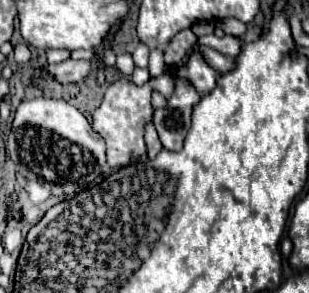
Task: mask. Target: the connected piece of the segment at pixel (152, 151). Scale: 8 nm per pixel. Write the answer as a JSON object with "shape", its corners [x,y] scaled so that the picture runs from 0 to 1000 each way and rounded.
{"shape":[[[482,420],[476,427],[476,454],[469,454],[469,488],[476,502],[476,515],[482,515],[482,543],[495,543],[528,502],[521,502],[521,488],[515,488],[515,468],[508,468],[508,447],[502,447],[502,433]]]}

